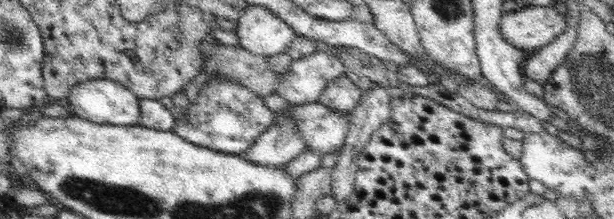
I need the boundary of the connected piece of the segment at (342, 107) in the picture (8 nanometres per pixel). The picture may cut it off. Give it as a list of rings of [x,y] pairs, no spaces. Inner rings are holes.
[[[343,73],[330,81],[322,95],[319,96],[321,106],[343,115],[349,115],[359,105],[364,91],[359,88]]]

